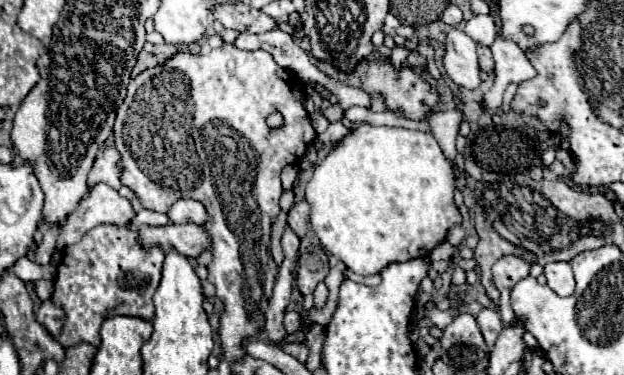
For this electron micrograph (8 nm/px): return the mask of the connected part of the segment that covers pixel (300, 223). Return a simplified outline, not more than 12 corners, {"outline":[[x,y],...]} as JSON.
{"outline":[[307,200],[293,204],[287,224],[305,236],[309,222]]}

